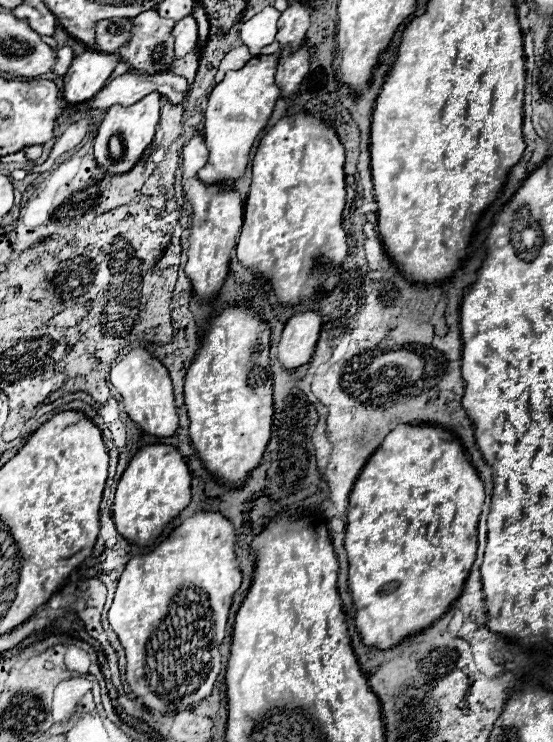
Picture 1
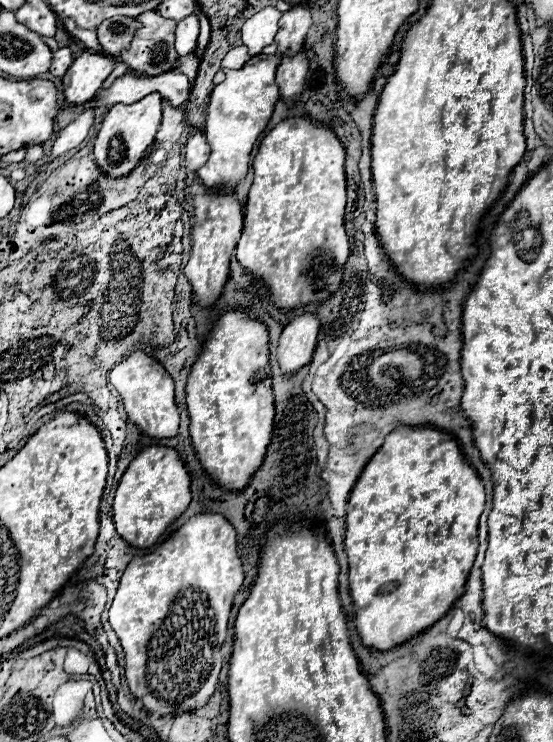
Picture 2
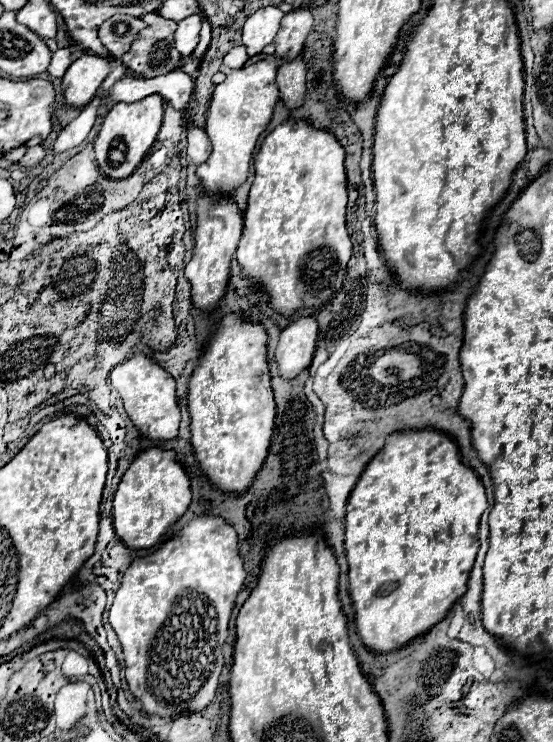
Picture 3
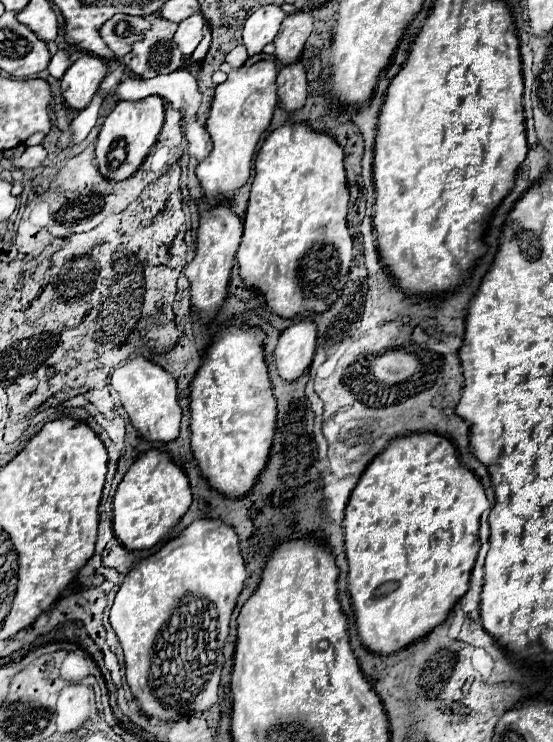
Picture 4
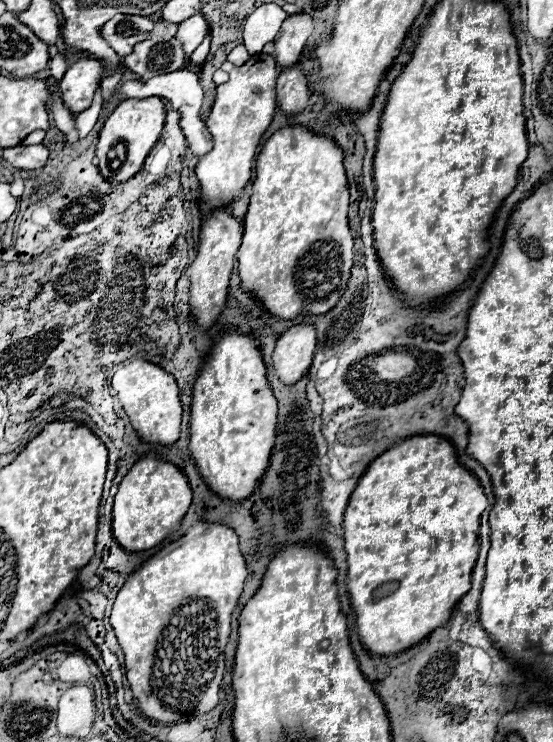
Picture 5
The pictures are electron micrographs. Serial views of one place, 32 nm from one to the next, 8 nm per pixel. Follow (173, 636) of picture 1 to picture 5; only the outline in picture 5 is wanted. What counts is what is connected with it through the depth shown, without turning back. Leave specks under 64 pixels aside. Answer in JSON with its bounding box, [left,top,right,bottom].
[110,522,248,724]

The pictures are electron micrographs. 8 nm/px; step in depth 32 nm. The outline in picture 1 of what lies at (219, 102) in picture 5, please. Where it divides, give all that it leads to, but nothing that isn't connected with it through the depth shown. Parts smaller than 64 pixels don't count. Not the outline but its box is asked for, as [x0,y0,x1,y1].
[198,56,280,186]

